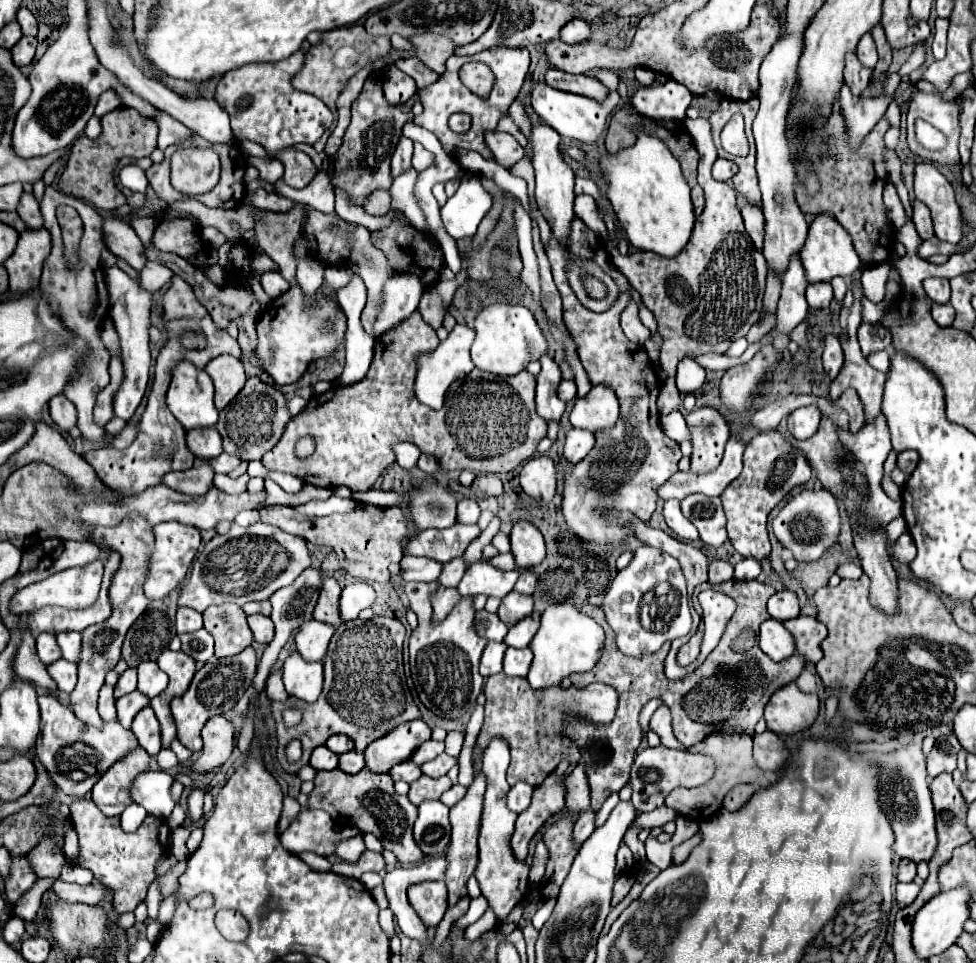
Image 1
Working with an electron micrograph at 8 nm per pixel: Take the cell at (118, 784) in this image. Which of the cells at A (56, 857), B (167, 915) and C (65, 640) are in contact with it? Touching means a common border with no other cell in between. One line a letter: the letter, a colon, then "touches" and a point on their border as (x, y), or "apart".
A: apart
B: apart
C: apart

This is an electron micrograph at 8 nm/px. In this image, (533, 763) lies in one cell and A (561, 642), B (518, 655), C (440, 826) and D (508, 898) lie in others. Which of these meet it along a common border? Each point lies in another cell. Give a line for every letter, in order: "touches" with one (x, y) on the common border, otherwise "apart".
A: touches (539, 688)
B: touches (513, 676)
C: apart
D: touches (509, 752)

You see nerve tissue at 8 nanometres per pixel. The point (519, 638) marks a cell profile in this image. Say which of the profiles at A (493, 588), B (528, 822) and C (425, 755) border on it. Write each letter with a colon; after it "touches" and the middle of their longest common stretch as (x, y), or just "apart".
A: apart
B: apart
C: apart

